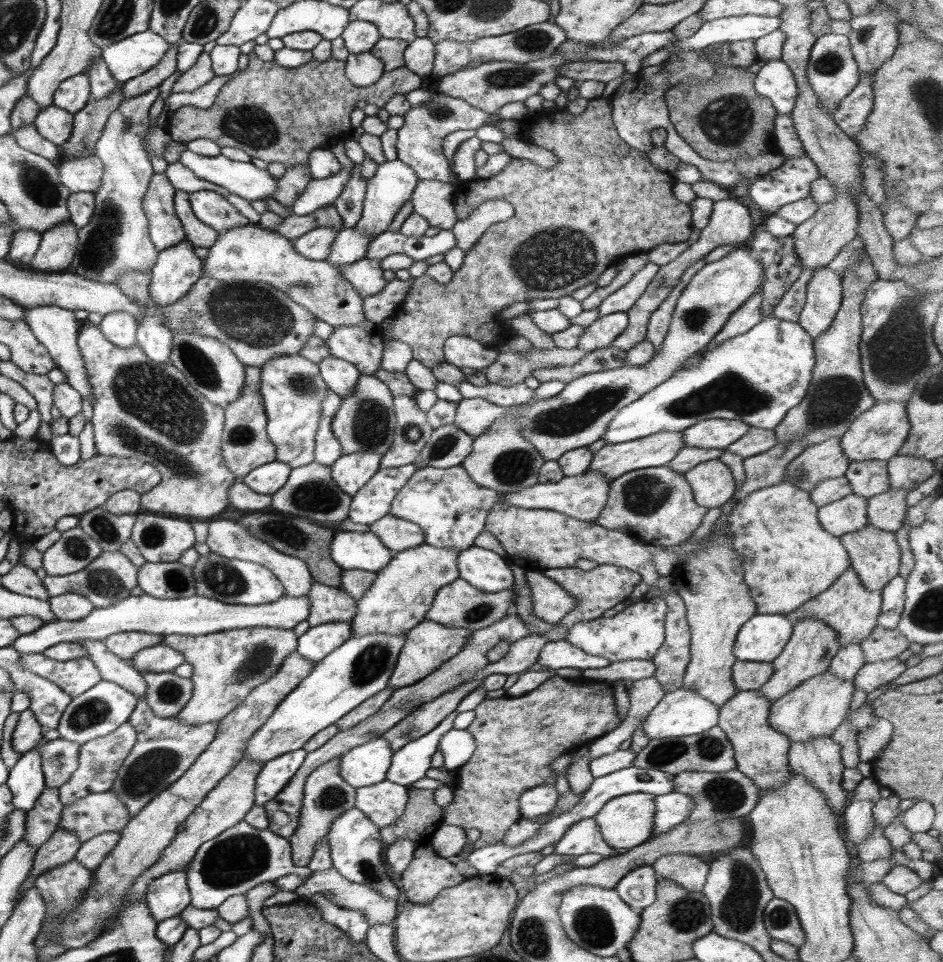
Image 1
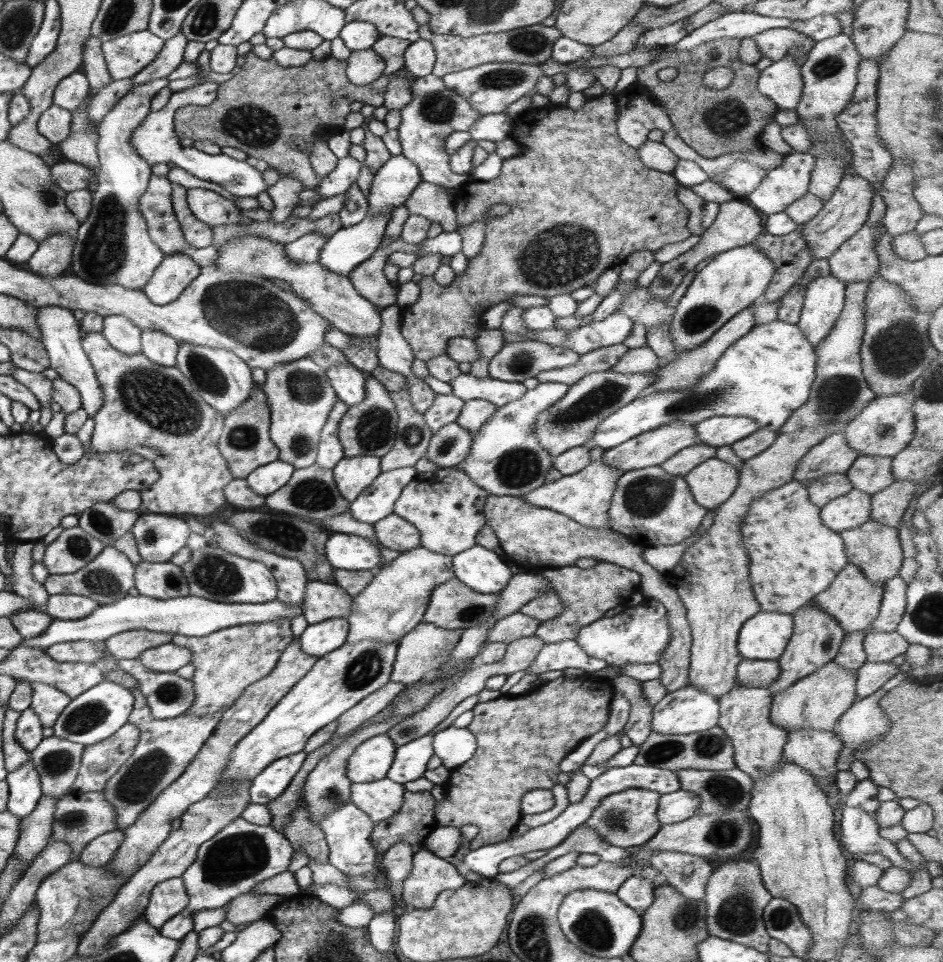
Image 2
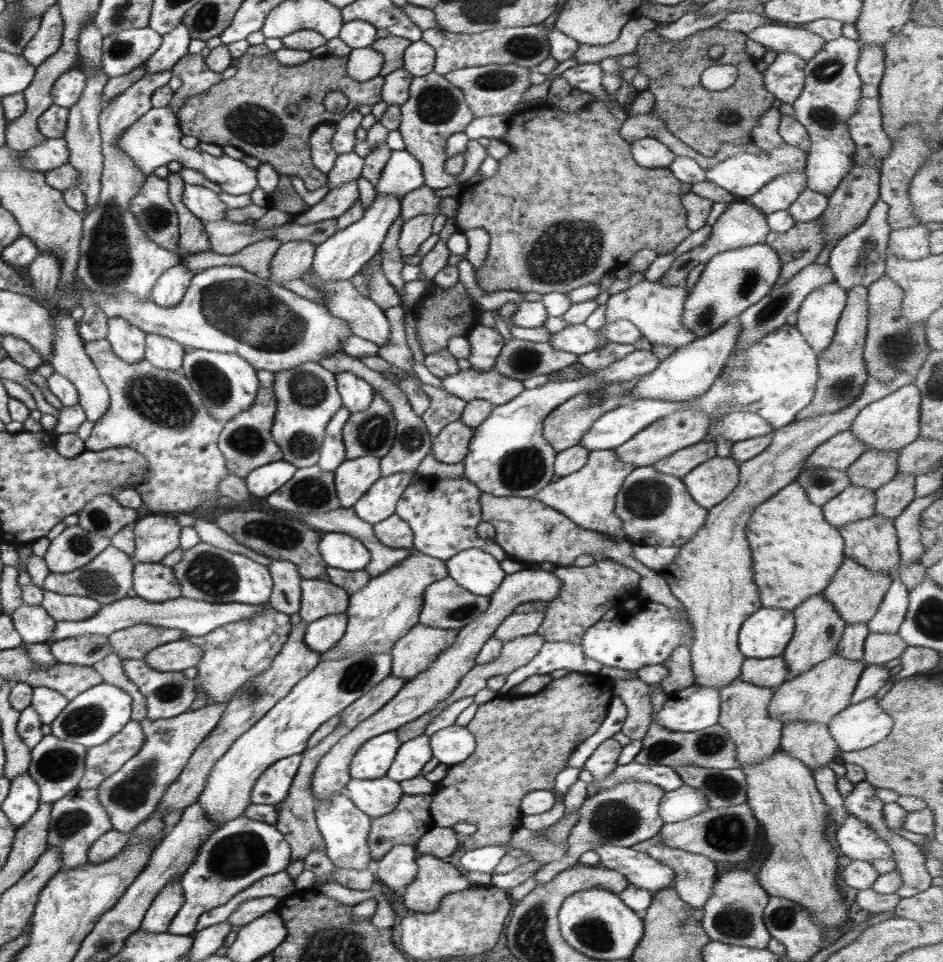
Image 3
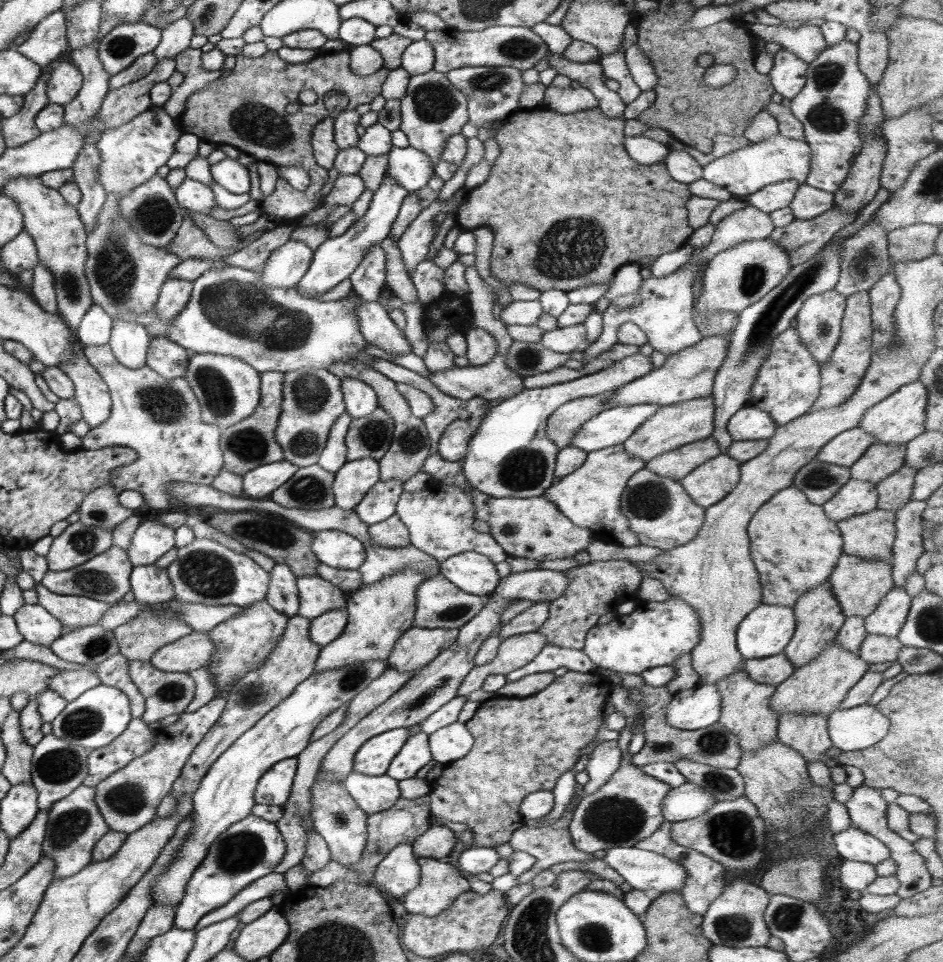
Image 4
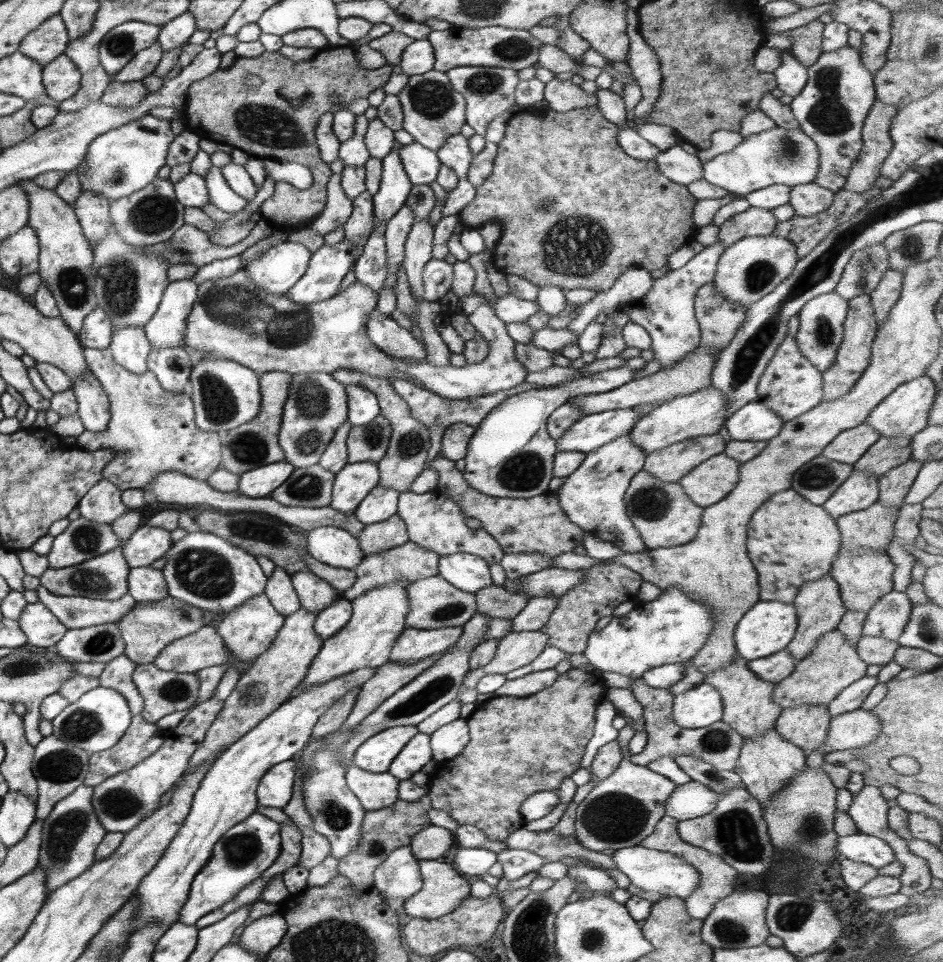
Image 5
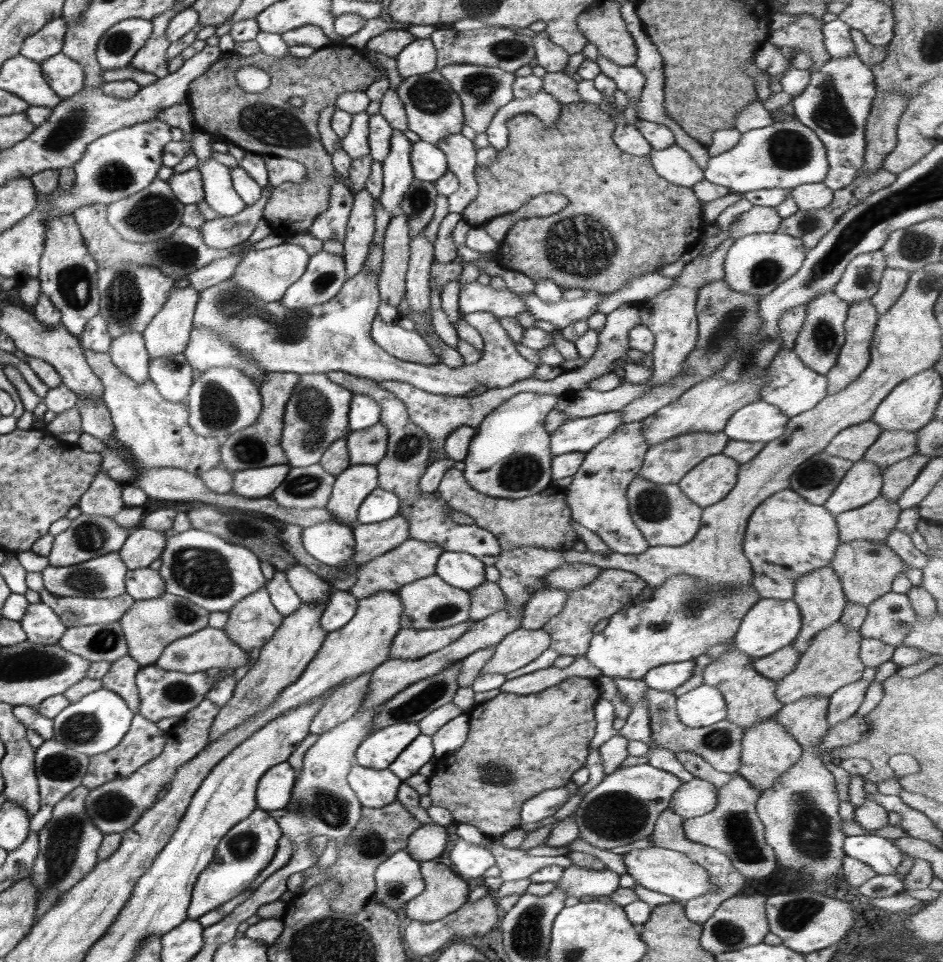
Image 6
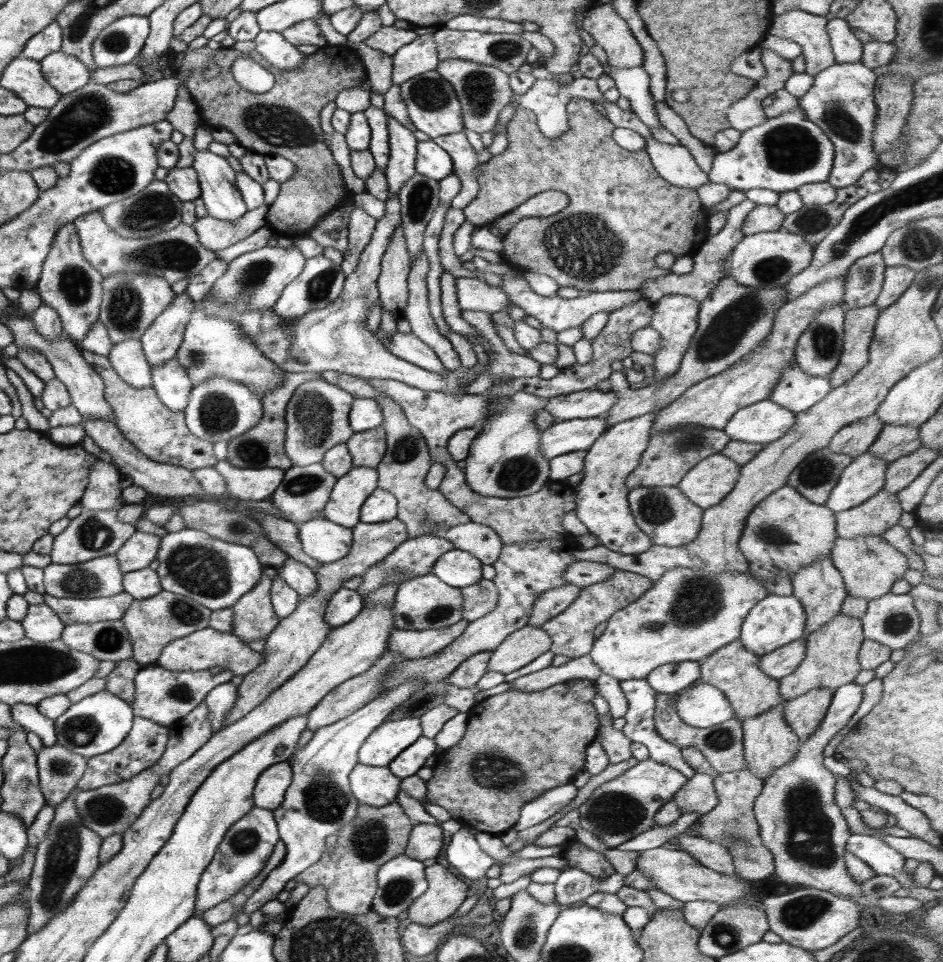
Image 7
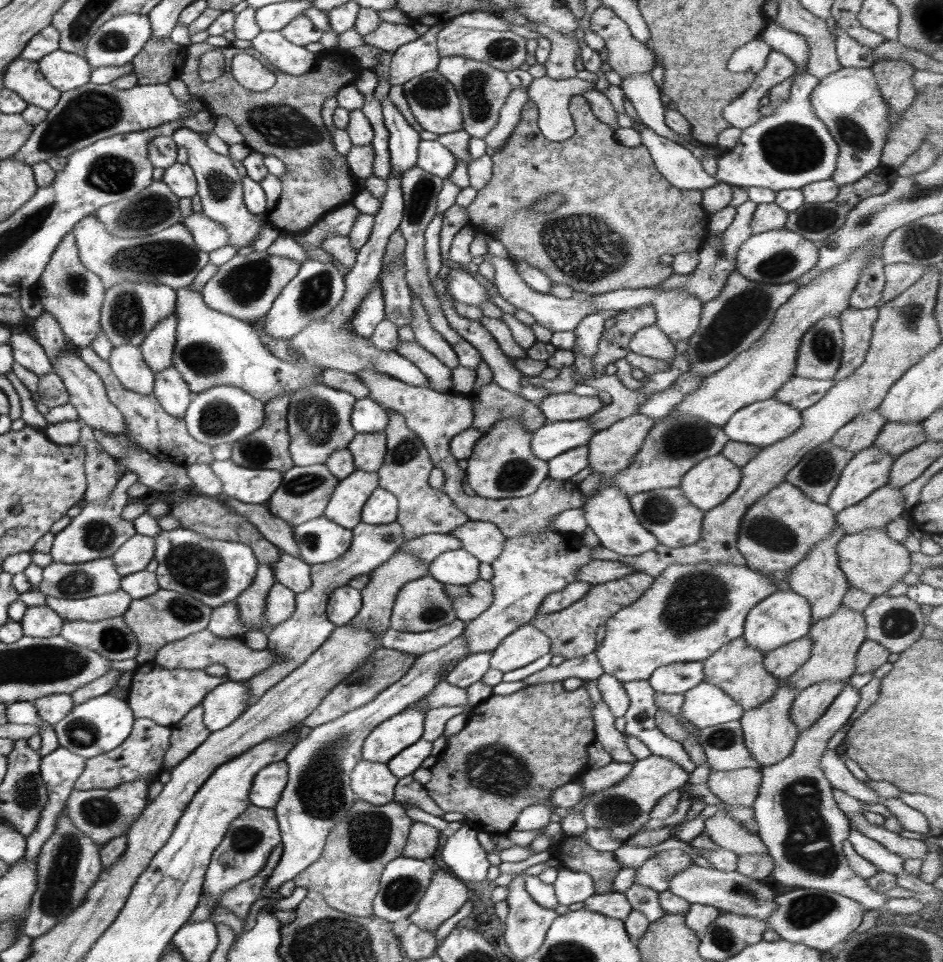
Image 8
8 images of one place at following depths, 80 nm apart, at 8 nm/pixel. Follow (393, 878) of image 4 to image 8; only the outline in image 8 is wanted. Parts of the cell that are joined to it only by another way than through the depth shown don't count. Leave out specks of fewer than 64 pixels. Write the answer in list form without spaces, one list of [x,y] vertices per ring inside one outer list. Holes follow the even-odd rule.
[[[399,856],[386,864],[380,880],[379,891],[373,898],[373,914],[388,922],[399,922],[402,918],[408,918],[417,907],[428,886],[432,882],[434,868],[426,864],[424,860],[411,859]]]

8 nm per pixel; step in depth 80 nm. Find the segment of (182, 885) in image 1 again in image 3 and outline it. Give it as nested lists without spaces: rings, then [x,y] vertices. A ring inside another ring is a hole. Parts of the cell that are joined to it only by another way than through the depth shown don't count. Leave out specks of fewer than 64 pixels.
[[[166,883],[145,912],[140,929],[147,933],[166,933],[168,925],[184,901],[181,884]]]

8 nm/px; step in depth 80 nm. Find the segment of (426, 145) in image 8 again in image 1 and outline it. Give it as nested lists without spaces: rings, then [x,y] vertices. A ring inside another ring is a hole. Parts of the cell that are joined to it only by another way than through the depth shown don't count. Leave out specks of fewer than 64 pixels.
[[[398,158],[379,164],[374,176],[367,180],[367,191],[363,200],[362,214],[354,227],[357,230],[363,230],[365,234],[373,234],[376,237],[386,232],[402,205],[411,198],[418,179],[412,168]]]

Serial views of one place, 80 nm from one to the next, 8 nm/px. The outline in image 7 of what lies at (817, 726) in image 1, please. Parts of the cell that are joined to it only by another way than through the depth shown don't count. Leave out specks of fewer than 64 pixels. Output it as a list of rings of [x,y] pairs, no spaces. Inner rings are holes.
[[[837,614],[830,622],[811,632],[805,639],[805,659],[788,676],[779,680],[779,693],[785,700],[792,700],[814,688],[835,690],[848,684],[858,676],[861,664],[858,662],[859,650],[863,640],[863,624],[860,618]]]

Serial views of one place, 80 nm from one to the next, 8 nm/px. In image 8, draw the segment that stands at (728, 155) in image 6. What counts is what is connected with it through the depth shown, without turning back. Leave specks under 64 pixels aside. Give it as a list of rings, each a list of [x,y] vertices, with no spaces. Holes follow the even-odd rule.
[[[774,20],[768,21],[766,28],[761,32],[761,37],[773,51],[778,51],[789,57],[790,60],[793,60],[797,66],[797,70],[800,69],[801,72],[796,72],[792,76],[793,86],[790,87],[790,96],[787,102],[779,104],[774,109],[772,115],[762,116],[756,124],[745,128],[741,132],[741,137],[738,139],[736,146],[722,152],[717,158],[717,172],[714,174],[716,180],[719,180],[720,183],[726,183],[744,189],[751,186],[760,186],[762,188],[771,188],[778,192],[792,188],[801,189],[807,184],[831,178],[837,167],[839,150],[830,131],[816,116],[814,108],[811,105],[811,94],[814,87],[818,86],[819,78],[812,76],[807,71],[807,60],[810,58],[810,44],[807,43],[806,37],[803,34],[796,34],[791,30],[786,30]]]

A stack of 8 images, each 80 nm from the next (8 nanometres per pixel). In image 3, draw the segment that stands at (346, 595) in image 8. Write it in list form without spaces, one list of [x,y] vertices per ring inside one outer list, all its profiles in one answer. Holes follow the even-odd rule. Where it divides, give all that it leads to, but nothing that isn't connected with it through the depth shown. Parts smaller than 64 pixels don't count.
[[[347,613],[330,614],[307,623],[304,642],[320,655],[329,652],[344,636],[347,627]]]

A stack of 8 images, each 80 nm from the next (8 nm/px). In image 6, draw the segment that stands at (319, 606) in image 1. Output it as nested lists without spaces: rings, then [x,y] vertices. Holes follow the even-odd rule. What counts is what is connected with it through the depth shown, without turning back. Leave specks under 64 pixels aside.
[[[295,564],[285,571],[286,578],[296,594],[308,604],[327,602],[331,595],[329,584],[302,564]]]

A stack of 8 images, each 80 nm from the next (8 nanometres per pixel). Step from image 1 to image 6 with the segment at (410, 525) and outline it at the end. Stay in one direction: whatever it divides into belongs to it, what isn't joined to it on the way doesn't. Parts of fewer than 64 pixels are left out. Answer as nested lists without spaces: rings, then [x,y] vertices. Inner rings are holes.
[[[400,514],[382,522],[358,523],[351,528],[355,534],[355,553],[339,571],[356,572],[360,565],[388,551],[393,551],[405,540],[410,539],[409,522]]]

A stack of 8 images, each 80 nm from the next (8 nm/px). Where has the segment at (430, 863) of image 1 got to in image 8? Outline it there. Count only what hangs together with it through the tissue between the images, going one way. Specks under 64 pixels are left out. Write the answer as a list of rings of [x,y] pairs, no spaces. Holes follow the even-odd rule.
[[[439,868],[434,870],[430,886],[428,886],[424,896],[417,904],[416,910],[408,917],[422,930],[436,931],[445,920],[448,920],[450,916],[454,916],[468,900],[468,888],[463,881]]]

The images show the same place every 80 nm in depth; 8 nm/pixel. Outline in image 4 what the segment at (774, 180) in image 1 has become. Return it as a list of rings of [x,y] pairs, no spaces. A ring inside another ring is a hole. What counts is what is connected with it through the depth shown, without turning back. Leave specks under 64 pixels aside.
[[[792,179],[767,184],[743,198],[743,201],[762,212],[774,212],[789,206],[799,185],[797,180]]]

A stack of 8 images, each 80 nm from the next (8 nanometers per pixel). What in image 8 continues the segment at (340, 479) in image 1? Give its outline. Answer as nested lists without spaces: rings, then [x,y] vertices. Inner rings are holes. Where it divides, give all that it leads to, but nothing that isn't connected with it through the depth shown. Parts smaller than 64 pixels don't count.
[[[354,470],[350,476],[338,481],[323,515],[352,531],[361,521],[364,503],[378,487],[378,473]]]

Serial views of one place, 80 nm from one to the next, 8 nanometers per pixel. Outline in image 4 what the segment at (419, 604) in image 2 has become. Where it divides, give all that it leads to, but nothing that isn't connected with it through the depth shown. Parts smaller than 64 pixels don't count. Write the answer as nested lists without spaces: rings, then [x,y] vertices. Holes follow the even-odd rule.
[[[405,568],[354,591],[345,604],[349,614],[348,624],[336,640],[320,649],[313,673],[366,662],[368,659],[386,661],[397,640],[413,626],[416,589],[427,577],[413,568]]]

